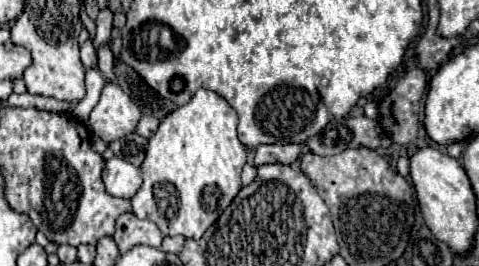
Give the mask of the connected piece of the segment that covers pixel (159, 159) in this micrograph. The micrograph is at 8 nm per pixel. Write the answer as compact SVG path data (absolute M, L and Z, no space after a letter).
M200 88L192 100L170 112L148 140L146 160L140 166L142 188L130 198L138 218L154 220L162 236L186 236L200 240L206 228L242 188L240 172L246 164L246 148L236 136L238 116L218 94Z

